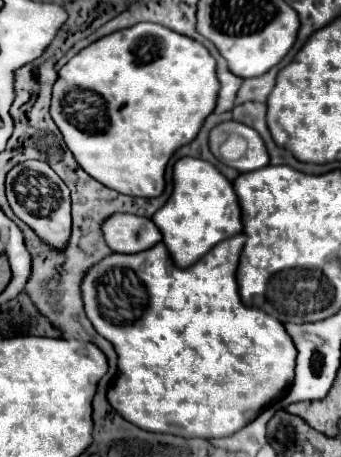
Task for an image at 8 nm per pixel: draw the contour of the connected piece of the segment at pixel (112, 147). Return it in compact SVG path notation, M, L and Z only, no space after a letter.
M136 23L124 31L114 31L112 35L106 35L94 43L90 43L86 49L82 49L80 53L76 53L60 71L58 71L58 79L54 83L54 89L52 89L52 105L50 105L50 115L56 123L56 127L60 129L62 137L64 137L64 143L66 147L72 151L72 155L76 157L78 165L88 173L92 175L96 181L100 181L102 185L114 189L114 191L120 191L124 195L134 195L134 197L158 197L162 191L164 191L164 169L166 169L166 163L170 161L172 153L190 143L198 129L202 127L204 119L212 113L214 109L214 101L216 101L216 93L218 93L218 79L216 79L216 73L214 73L214 67L216 67L216 61L210 57L210 53L206 51L204 45L200 45L198 41L194 39L188 39L172 29L166 29L166 27L160 27L156 23Z

